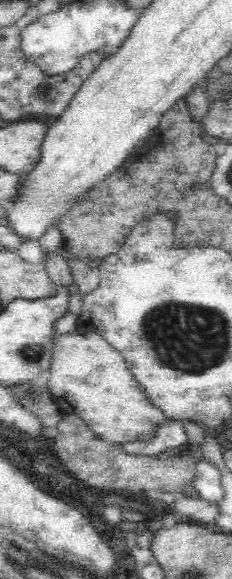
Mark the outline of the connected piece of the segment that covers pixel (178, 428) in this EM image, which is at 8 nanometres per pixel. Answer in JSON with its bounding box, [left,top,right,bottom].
[121,421,189,457]

